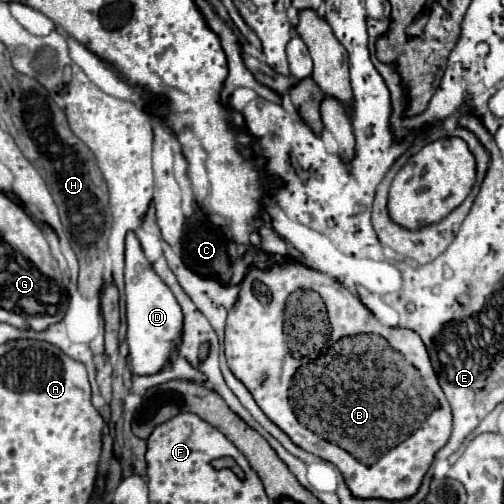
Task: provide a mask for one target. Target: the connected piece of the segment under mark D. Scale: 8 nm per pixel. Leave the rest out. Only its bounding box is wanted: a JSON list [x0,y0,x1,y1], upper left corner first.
[125,231,181,375]

